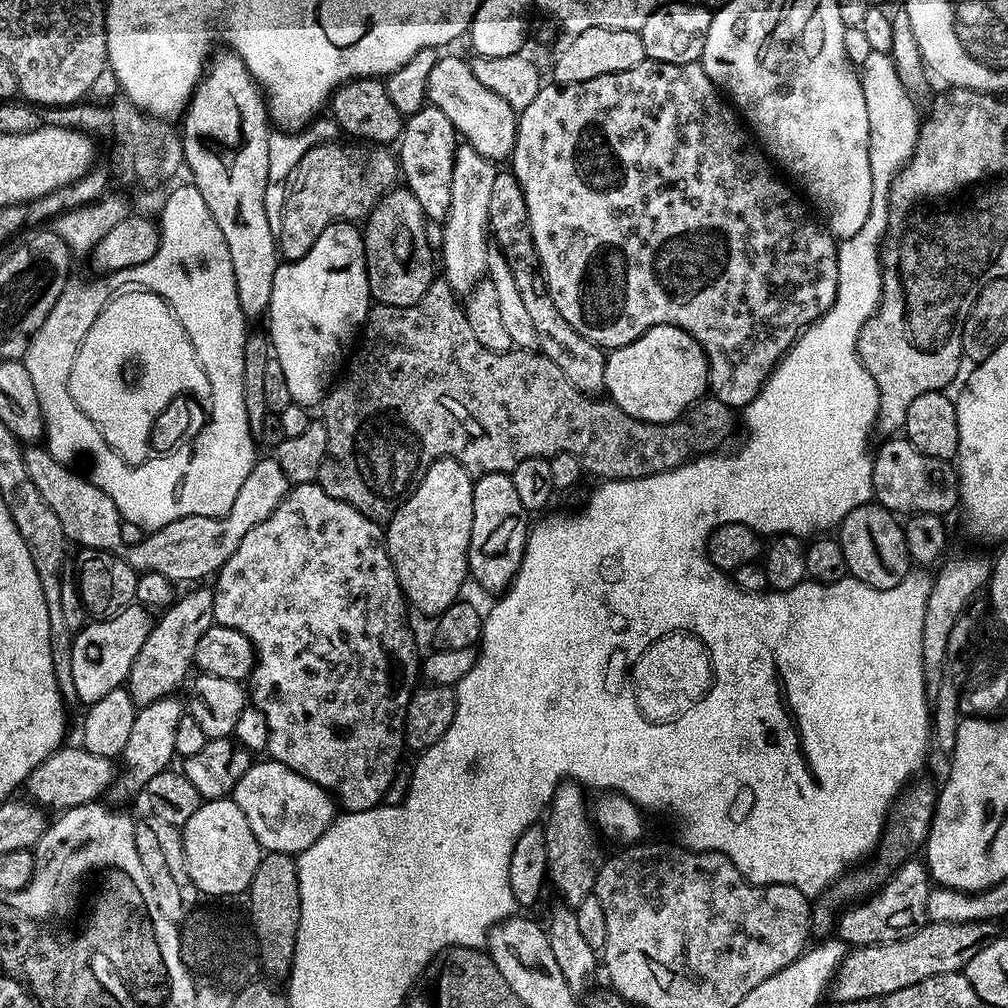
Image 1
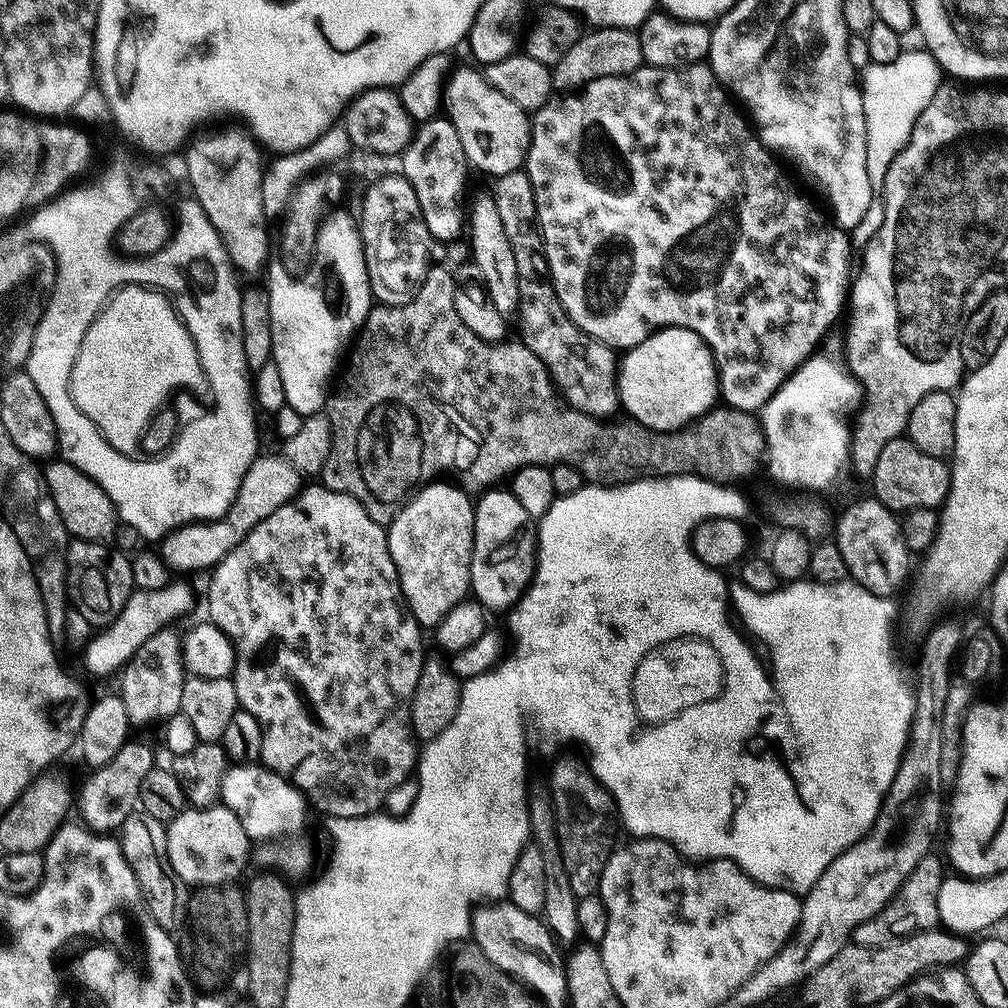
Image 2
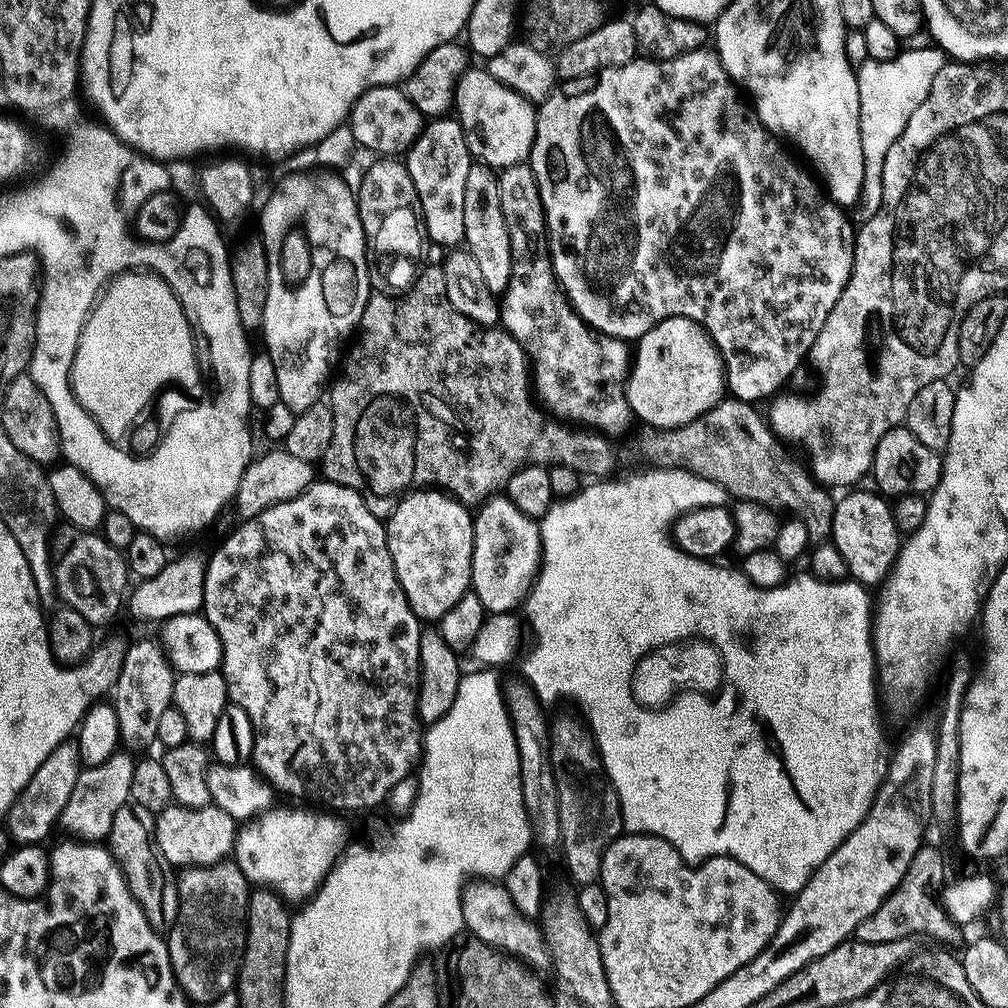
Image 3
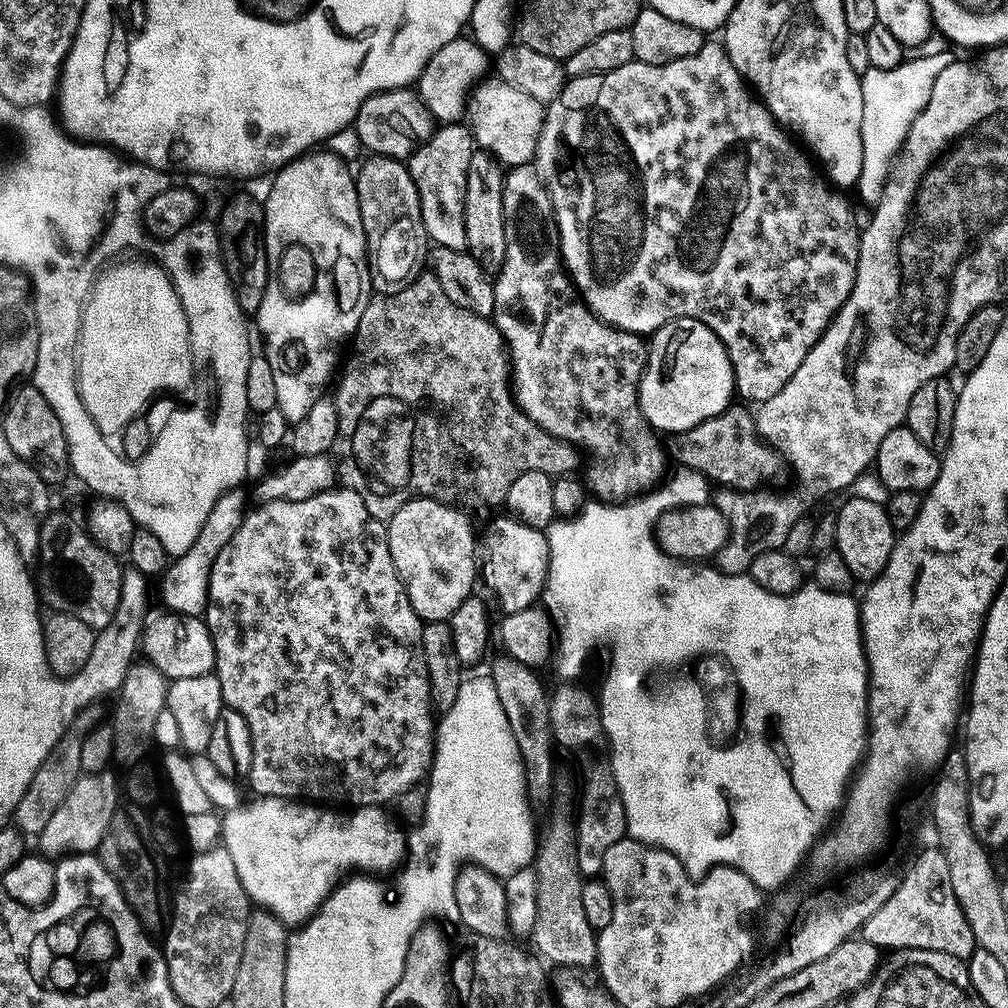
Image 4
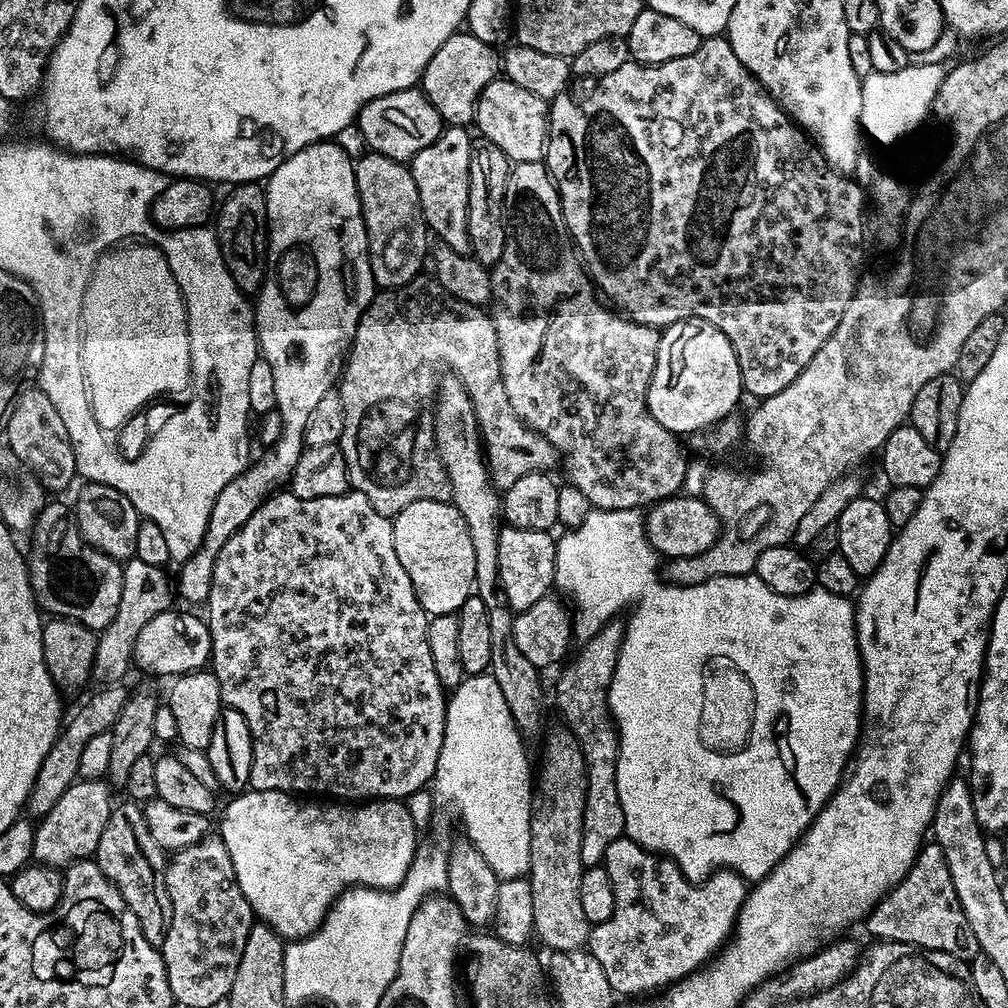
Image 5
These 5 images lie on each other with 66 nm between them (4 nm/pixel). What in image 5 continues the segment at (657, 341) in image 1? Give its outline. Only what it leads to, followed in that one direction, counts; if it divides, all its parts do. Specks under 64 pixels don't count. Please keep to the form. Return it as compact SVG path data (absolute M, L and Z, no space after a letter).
M685 318L667 325L660 332L660 345L656 348L654 374L648 383L648 409L659 424L668 432L695 434L703 432L725 420L737 411L736 403L742 397L744 383L740 377L740 367L734 346L718 326L705 320Z

